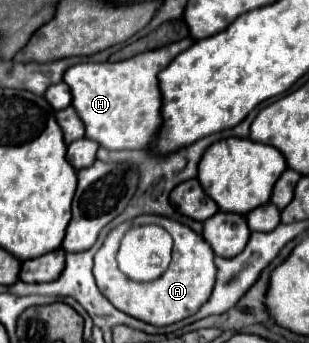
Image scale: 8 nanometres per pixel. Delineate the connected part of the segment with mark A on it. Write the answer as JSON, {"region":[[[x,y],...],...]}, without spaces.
{"region":[[[157,214],[137,216],[131,220],[131,226],[141,226],[141,224],[149,224],[149,222],[165,228],[173,238],[173,262],[161,278],[157,278],[153,282],[133,282],[117,268],[115,256],[117,256],[119,240],[121,240],[119,226],[109,232],[103,246],[95,254],[93,274],[95,274],[99,290],[109,298],[109,302],[117,310],[121,310],[137,320],[143,320],[147,324],[153,324],[153,326],[169,326],[187,316],[193,316],[199,310],[199,306],[203,306],[203,302],[209,298],[213,284],[215,284],[215,274],[217,274],[217,268],[213,264],[215,254],[209,248],[209,244],[203,240],[203,236],[199,236],[189,226],[185,226],[173,218],[167,218],[167,216],[157,216]]]}

